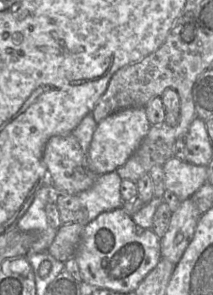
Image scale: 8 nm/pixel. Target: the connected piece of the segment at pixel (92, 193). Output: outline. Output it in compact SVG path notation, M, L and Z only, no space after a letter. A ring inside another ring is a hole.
M115 171L105 173L97 176L89 189L77 194L86 211L85 219L80 224L86 225L101 213L122 207L124 203L120 193L122 181Z

